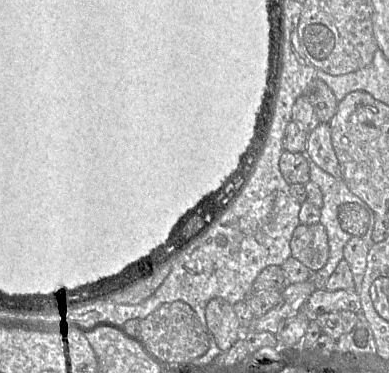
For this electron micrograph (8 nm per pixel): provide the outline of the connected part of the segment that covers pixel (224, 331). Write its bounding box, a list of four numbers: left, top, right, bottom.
[206,298,242,352]

